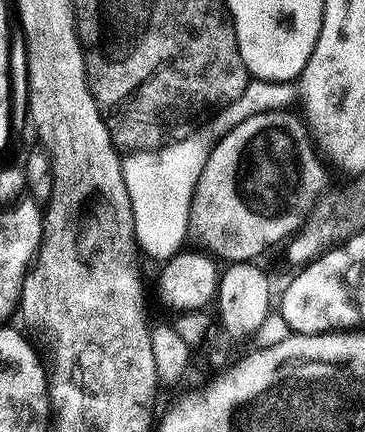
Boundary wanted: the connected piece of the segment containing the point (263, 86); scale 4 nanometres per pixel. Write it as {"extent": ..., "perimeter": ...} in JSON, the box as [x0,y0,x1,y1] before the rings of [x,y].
{"extent":[122,79,295,262],"perimeter":[[[251,79],[244,94],[240,94],[236,102],[232,102],[227,108],[217,109],[209,117],[211,120],[207,128],[202,128],[183,140],[171,139],[147,151],[129,153],[123,159],[122,173],[132,208],[134,239],[145,255],[147,252],[157,262],[165,262],[172,259],[174,253],[183,247],[182,235],[187,235],[190,223],[191,194],[204,170],[204,162],[210,156],[214,141],[257,112],[285,109],[289,105],[286,103],[290,99],[293,101],[295,96],[295,89],[289,83]]]}

